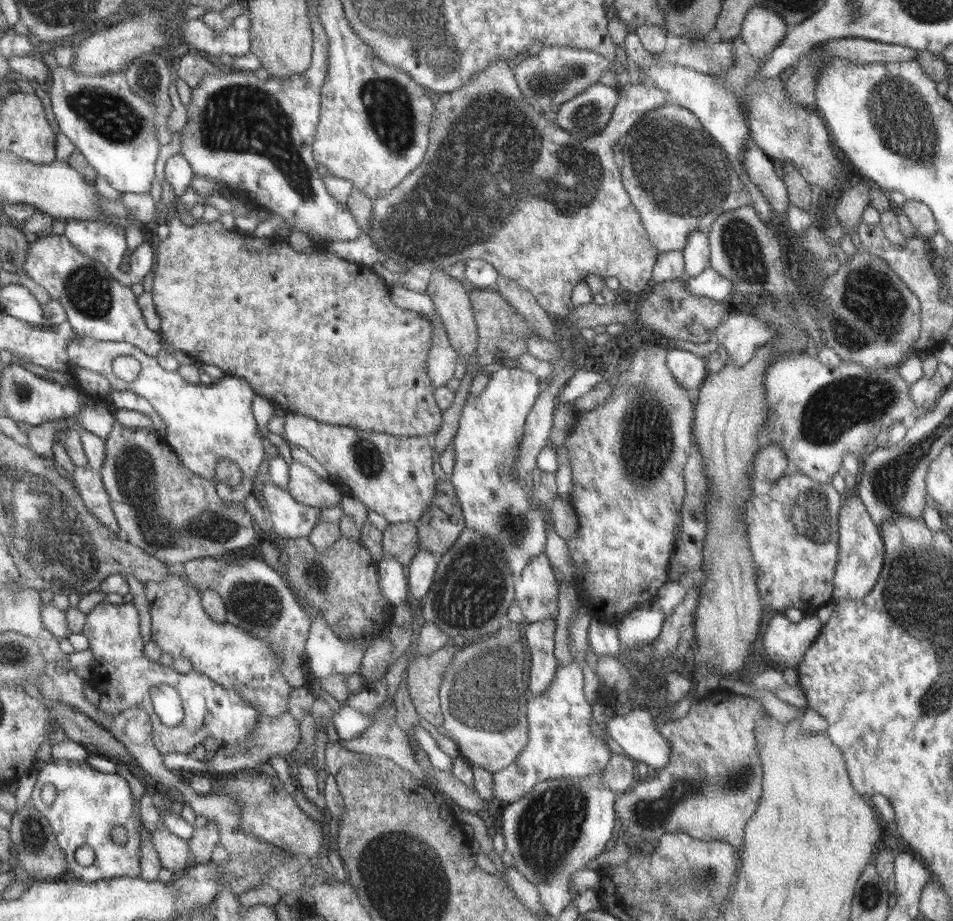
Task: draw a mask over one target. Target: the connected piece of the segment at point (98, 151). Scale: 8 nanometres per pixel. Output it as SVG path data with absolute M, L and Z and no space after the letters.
M59 65L49 72L49 82L46 91L50 96L52 112L58 121L59 132L65 134L91 164L98 175L106 177L112 188L120 193L142 194L150 190L154 180L154 164L158 158L158 138L156 138L156 126L154 116L157 103L138 96L133 92L125 74L109 74L106 76L78 76L73 70Z

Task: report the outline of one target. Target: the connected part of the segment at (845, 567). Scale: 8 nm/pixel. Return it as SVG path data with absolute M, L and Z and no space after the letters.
M850 491L846 504L840 508L840 562L834 576L832 602L839 600L858 601L869 594L876 586L884 571L885 545L880 526L869 515L865 503L854 491Z

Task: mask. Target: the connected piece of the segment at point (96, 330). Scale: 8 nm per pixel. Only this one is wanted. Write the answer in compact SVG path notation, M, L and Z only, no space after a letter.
M48 235L37 239L27 248L25 263L20 268L22 273L32 278L34 282L44 286L46 292L52 300L57 300L62 304L67 314L67 321L71 324L75 334L80 337L90 337L102 342L123 342L137 346L144 354L151 357L158 357L163 352L172 352L170 348L164 350L160 342L158 331L152 332L142 318L142 312L136 304L136 296L130 287L122 284L109 272L104 264L97 260L92 260L80 249L73 245L68 237L64 235Z

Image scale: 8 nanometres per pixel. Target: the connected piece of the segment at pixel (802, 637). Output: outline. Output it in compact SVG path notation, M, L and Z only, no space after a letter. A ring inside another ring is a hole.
M782 612L774 615L762 634L770 664L796 669L808 648L817 641L822 627L815 615L807 615L797 623L788 620Z

